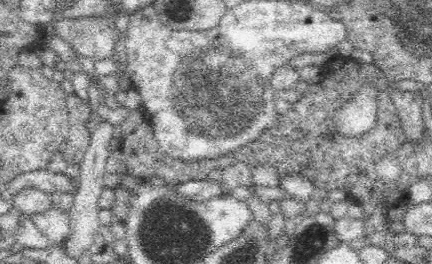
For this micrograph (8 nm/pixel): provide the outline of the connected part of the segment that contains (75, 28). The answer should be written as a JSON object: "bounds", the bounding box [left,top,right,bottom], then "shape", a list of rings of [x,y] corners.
{"bounds":[55,16,116,61],"shape":[[[99,16],[55,26],[56,33],[70,43],[75,51],[94,61],[113,58],[116,42],[114,29],[111,18],[102,19]]]}

